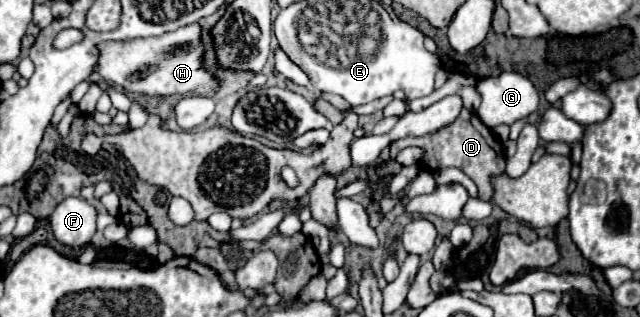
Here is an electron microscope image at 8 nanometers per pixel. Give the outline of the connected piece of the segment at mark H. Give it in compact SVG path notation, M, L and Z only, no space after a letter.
M199 24L179 28L175 32L163 34L159 38L133 40L133 42L103 42L99 44L99 74L127 94L169 98L177 94L193 96L215 96L221 88L221 78L205 70L203 66L203 42Z

